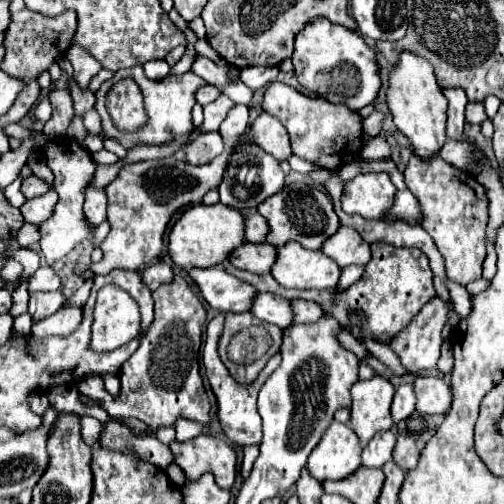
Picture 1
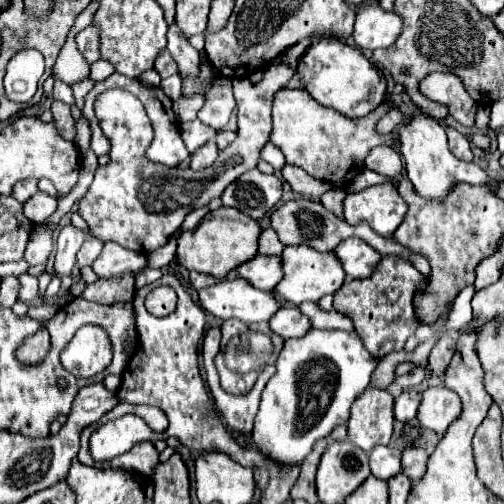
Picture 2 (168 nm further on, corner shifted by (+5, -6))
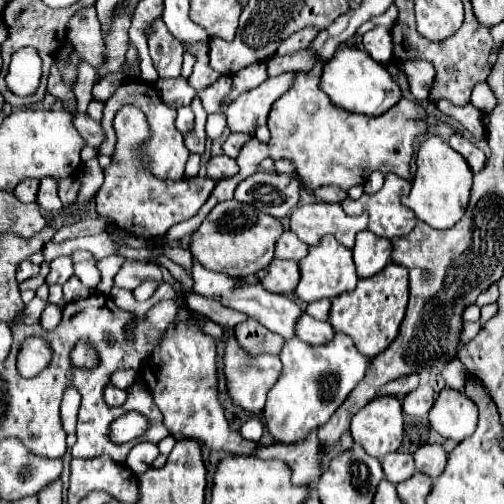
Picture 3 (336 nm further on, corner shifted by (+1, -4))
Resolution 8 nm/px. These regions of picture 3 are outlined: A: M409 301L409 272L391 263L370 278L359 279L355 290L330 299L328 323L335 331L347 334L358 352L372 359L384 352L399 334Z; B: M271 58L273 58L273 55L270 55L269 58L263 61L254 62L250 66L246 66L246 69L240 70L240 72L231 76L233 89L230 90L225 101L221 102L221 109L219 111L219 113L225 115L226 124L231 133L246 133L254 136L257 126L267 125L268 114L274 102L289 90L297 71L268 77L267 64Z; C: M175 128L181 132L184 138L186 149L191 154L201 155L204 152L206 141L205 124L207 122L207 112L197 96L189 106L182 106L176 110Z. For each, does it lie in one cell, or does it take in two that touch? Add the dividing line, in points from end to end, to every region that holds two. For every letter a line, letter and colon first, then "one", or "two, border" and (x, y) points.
A: one
B: two, border (268, 77), (255, 87), (242, 93), (227, 107), (225, 114)
C: two, border (190, 107), (194, 115), (194, 121), (191, 130), (183, 135)

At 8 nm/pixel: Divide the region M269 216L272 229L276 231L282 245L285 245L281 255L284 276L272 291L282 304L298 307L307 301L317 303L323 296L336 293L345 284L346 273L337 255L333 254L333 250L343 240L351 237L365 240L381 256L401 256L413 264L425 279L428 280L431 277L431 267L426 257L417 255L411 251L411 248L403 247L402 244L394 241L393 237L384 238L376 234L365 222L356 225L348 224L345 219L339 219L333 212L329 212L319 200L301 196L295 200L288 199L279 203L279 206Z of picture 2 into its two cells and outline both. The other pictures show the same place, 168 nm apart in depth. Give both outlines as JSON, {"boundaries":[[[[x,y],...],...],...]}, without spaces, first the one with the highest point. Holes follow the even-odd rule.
{"boundaries":[[[[298,196],[295,200],[288,199],[279,203],[279,206],[269,216],[271,227],[276,231],[282,245],[307,244],[318,252],[331,252],[346,238],[357,237],[374,247],[381,256],[401,256],[404,260],[413,264],[414,268],[417,268],[425,279],[428,280],[431,277],[431,267],[426,257],[417,255],[414,251],[411,251],[411,248],[403,247],[402,244],[394,241],[393,237],[384,238],[376,234],[365,222],[356,225],[348,224],[345,219],[339,219],[333,212],[329,212],[319,200],[301,196]]],[[[307,244],[285,246],[281,255],[281,264],[284,276],[272,292],[282,304],[298,307],[307,301],[317,303],[323,296],[336,293],[346,281],[346,273],[333,251],[318,252]]]]}

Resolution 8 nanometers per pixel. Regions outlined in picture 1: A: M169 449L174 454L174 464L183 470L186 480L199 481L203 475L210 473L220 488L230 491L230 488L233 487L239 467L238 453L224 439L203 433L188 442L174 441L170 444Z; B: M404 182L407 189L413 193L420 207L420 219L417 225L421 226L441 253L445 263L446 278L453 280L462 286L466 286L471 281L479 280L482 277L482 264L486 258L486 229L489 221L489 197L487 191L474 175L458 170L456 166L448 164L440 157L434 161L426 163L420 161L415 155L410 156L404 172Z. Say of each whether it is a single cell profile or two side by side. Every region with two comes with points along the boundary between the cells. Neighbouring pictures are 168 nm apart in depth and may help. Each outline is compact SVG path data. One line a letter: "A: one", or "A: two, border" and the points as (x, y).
A: one
B: one

